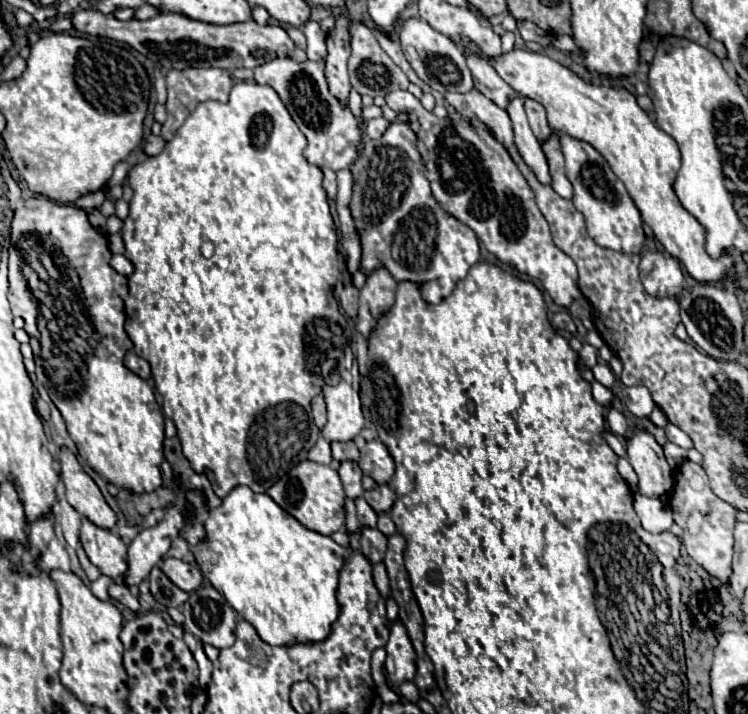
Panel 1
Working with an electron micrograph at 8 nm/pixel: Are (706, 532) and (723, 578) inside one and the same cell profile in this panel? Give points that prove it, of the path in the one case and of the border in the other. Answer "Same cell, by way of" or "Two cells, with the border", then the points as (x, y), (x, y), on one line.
Same cell, by way of (711, 553)

